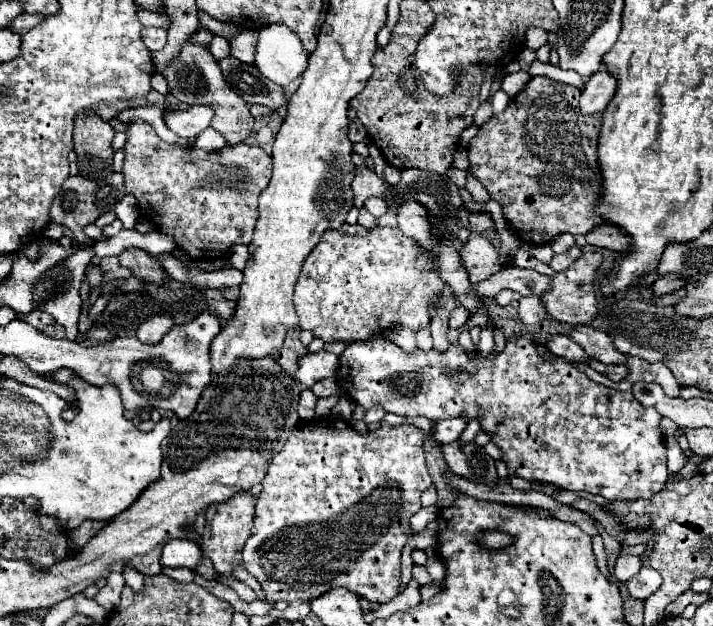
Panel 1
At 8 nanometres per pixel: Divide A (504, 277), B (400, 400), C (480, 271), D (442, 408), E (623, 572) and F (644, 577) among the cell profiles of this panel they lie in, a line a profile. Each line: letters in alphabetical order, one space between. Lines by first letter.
A
B D
C
E
F

